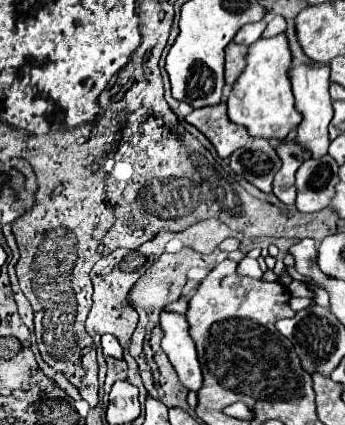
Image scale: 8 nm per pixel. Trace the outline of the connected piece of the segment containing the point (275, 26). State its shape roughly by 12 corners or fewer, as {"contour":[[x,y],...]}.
{"contour":[[274,16],[266,30],[264,38],[278,36],[286,32],[286,20]]}

